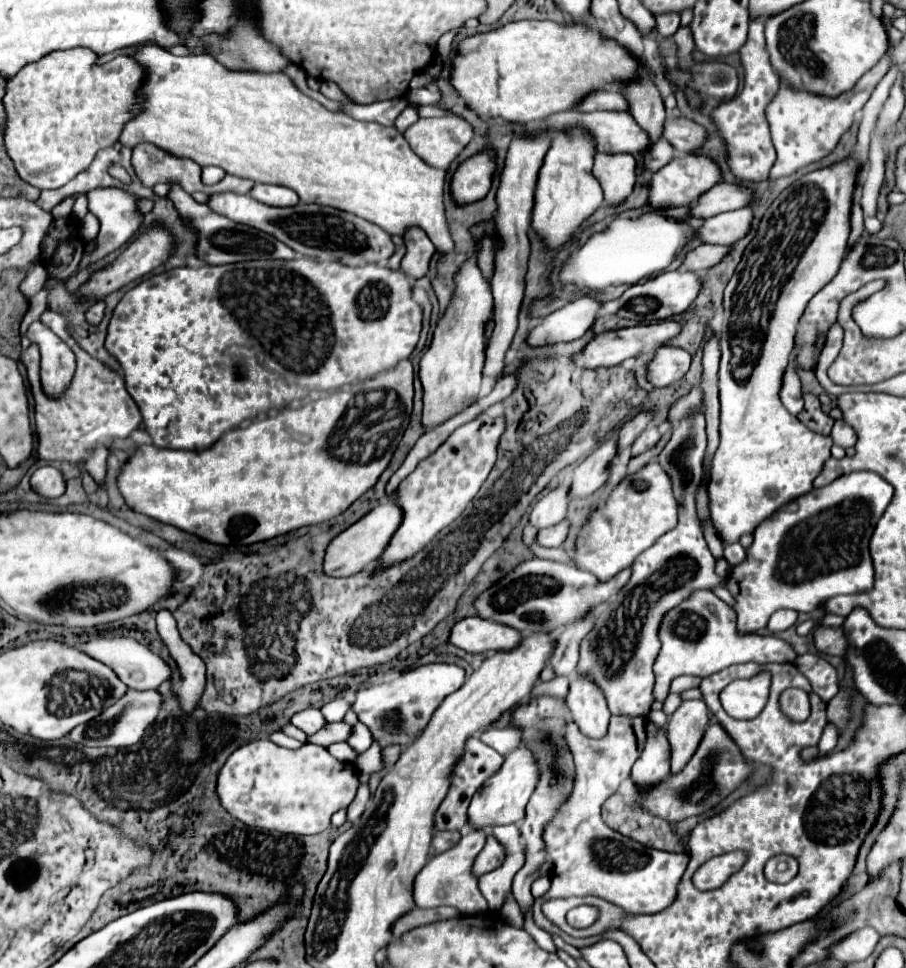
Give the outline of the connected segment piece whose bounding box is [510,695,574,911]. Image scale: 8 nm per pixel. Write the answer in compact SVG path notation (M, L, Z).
M552 695L532 697L512 711L510 725L522 731L520 745L526 745L526 749L532 749L532 753L538 761L538 767L540 767L538 785L536 785L536 789L534 789L530 801L528 801L526 819L520 825L526 863L516 873L516 877L512 881L512 893L518 899L522 911L526 911L534 903L534 897L530 893L530 885L540 877L540 867L548 859L546 857L546 847L544 847L544 841L542 841L544 827L554 819L554 813L558 813L558 805L562 805L562 801L566 801L566 797L570 797L570 789L574 787L574 759L572 759L570 749L566 749L566 741L562 737L568 721L570 721L570 717L568 717L566 701L562 697L552 697Z

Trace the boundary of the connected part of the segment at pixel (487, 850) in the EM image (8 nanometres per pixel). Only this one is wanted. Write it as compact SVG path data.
M488 831L488 839L486 839L486 847L480 851L480 859L476 859L474 863L474 875L480 877L482 873L488 873L496 867L500 867L504 863L506 851L500 845L500 841Z

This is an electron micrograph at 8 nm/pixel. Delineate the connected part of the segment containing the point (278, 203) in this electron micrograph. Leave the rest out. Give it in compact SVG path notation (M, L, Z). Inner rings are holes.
M256 183L252 187L250 195L256 201L264 201L266 205L274 205L274 207L290 207L290 205L296 205L300 201L300 197L292 189L280 187L280 185L262 185L262 183Z

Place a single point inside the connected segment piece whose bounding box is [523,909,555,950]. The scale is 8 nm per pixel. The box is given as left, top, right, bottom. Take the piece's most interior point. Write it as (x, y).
(541, 937)

